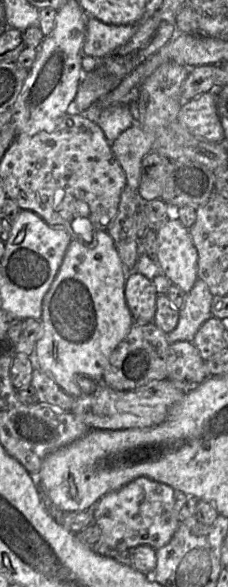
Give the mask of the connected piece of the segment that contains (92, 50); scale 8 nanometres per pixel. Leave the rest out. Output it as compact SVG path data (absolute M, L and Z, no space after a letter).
M89 16L82 54L94 58L104 58L127 43L134 35L136 29L137 24L106 24Z

